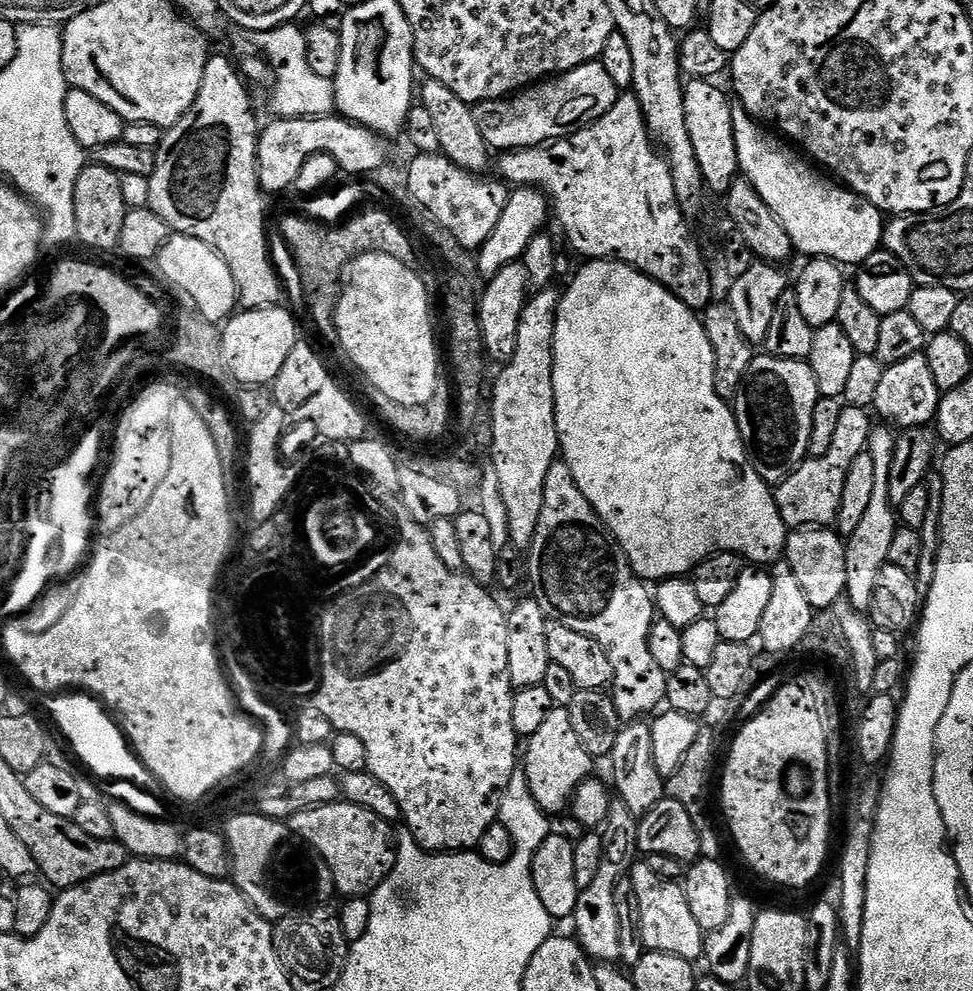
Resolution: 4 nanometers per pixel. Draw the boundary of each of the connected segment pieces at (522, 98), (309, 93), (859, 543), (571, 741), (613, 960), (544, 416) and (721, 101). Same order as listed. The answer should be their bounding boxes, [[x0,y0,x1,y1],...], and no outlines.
[[472,62,618,153],[250,23,336,120],[844,426,898,613],[522,707,594,814],[574,798,640,965],[490,287,562,550],[684,80,740,194]]

